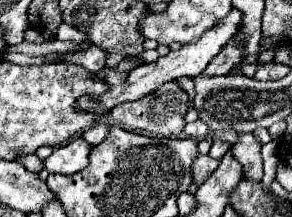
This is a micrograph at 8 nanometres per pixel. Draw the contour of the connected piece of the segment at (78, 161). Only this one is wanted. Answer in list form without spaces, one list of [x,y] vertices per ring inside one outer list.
[[[82,137],[70,141],[66,147],[56,147],[54,153],[44,161],[48,173],[66,173],[74,175],[88,165],[92,145],[86,143]]]

